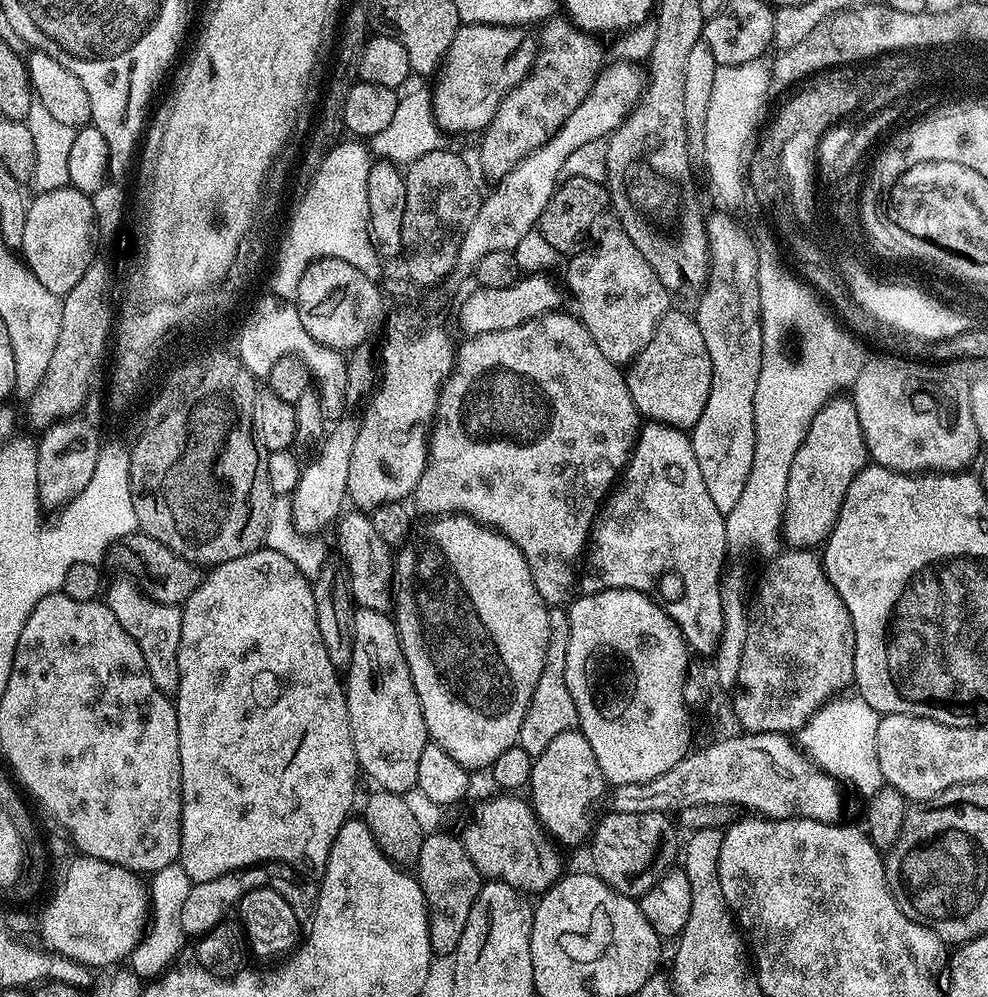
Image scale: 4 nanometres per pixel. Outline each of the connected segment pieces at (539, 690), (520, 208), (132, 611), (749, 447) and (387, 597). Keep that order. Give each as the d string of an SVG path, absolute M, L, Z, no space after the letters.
M552 606L548 609L548 645L546 658L542 666L542 678L538 678L538 686L534 686L534 694L530 698L530 706L526 710L526 718L522 718L518 746L526 750L533 758L542 754L558 734L573 731L579 725L578 710L574 706L574 698L570 694L570 686L566 686L566 650L570 646L570 622L568 613L563 607Z
M609 63L596 77L590 94L586 94L586 98L578 102L578 110L574 110L574 114L566 118L563 126L544 145L536 148L526 158L522 158L522 162L518 162L504 176L499 177L495 181L496 189L481 199L478 218L474 218L470 230L466 230L466 238L462 240L459 262L461 269L475 269L478 261L486 258L486 254L494 254L498 250L514 252L518 242L539 225L542 210L546 210L546 202L550 202L556 192L556 175L565 164L566 158L578 146L594 139L607 138L615 128L622 126L624 119L631 114L632 107L640 101L646 80L641 69L633 63L619 63Z
M120 576L113 584L111 581L107 585L106 603L114 618L118 618L118 622L122 622L122 626L134 638L134 642L138 642L142 658L146 658L146 671L150 674L154 686L158 686L158 690L163 692L175 694L180 681L178 642L182 638L183 611L175 604L163 604L161 600L149 595L145 589L144 592L134 581Z
M726 216L711 217L708 220L708 249L709 249L709 280L703 289L704 296L699 300L696 312L694 311L694 319L698 322L698 328L702 333L702 338L705 339L706 350L710 355L711 360L711 386L710 396L707 398L706 408L702 412L702 416L690 430L692 445L694 446L694 454L698 461L698 466L701 467L702 478L705 479L706 490L710 493L710 498L714 501L720 513L728 515L733 510L735 503L739 501L742 495L743 487L746 486L746 481L750 476L750 468L753 466L754 460L754 397L758 386L758 377L761 374L762 366L762 328L761 328L761 294L758 293L757 266L760 263L758 257L759 249L755 245L753 237L739 230L735 222Z
M345 511L335 525L336 548L344 559L345 570L348 571L346 587L359 607L388 612L392 608L393 549L386 542L382 542L382 538L378 538L372 517L367 511L351 511Z

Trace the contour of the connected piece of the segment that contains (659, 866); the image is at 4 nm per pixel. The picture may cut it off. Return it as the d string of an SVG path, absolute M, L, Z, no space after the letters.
M609 811L606 813L607 815L600 821L597 821L595 828L593 829L593 834L590 838L590 856L592 858L591 869L593 873L599 877L600 880L606 882L612 889L614 889L618 893L622 893L623 896L630 896L633 898L639 898L643 896L643 894L648 889L652 889L654 885L665 875L667 871L669 871L675 864L673 864L675 858L677 861L679 852L680 852L680 838L676 836L676 826L672 821L670 822L671 817L667 813L658 812L658 811L646 811L643 813L633 813L633 814L622 814L621 812Z

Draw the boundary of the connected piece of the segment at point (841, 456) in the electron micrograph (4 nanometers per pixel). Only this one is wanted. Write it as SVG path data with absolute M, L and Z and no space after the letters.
M840 394L828 400L822 410L814 414L814 422L810 422L810 430L806 430L806 438L802 446L798 446L794 462L790 462L784 536L792 542L793 549L812 550L823 545L842 510L850 482L854 482L854 478L869 463L868 446L862 432L862 422L858 420L858 410L855 403L845 396Z

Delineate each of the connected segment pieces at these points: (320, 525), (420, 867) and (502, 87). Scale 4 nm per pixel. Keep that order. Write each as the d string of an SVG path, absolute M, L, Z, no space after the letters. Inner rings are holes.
M340 422L336 428L325 435L319 445L316 457L300 469L298 486L291 494L292 518L294 526L301 534L315 537L320 531L331 525L341 515L348 496L348 479L350 478L350 454L354 450L354 438L358 438L358 427L355 423Z
M429 831L424 837L422 850L416 859L414 875L422 886L428 903L428 929L433 953L437 957L451 957L458 942L462 942L470 910L480 893L482 883L480 872L474 866L474 862L470 862L470 854L466 854L466 846L459 835L451 836L448 832Z
M466 24L457 30L432 92L441 129L479 133L488 127L502 100L526 79L536 61L538 40L528 32L524 26L502 24Z

